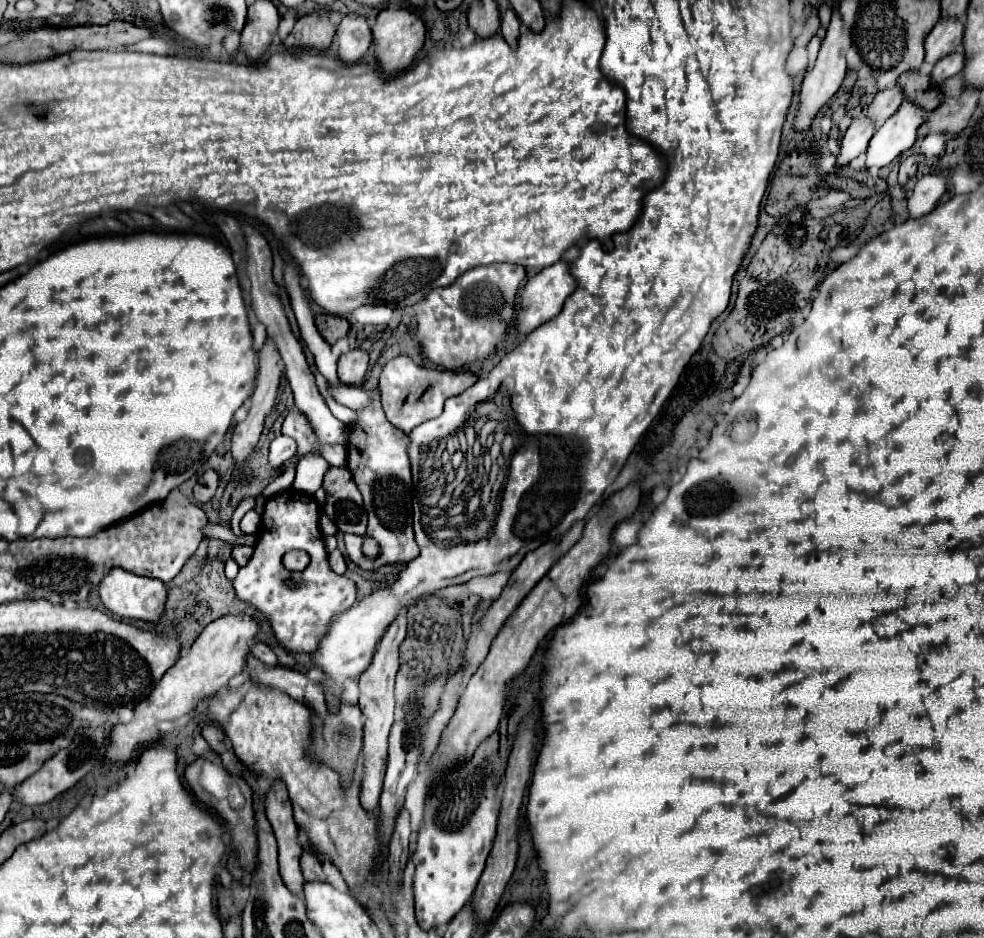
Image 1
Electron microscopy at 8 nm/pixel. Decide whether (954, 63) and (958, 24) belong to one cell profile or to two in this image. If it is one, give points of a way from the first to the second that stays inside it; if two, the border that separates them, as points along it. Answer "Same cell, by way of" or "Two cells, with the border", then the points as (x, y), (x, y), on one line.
Two cells, with the border (931, 74), (932, 69), (935, 67), (935, 64), (940, 59), (942, 59), (942, 57), (946, 57), (946, 55), (950, 55), (951, 52), (962, 49)

